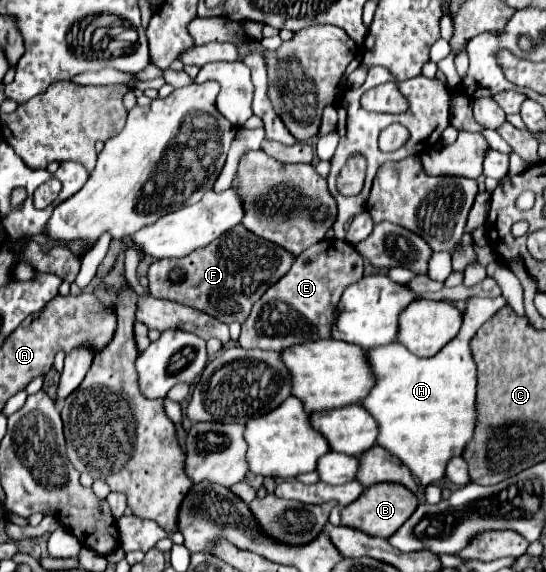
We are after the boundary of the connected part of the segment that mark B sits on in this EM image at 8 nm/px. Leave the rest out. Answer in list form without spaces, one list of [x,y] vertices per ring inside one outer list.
[[[378,482],[376,486],[368,486],[364,490],[364,494],[352,502],[352,506],[342,508],[342,524],[362,530],[370,536],[378,536],[378,538],[390,538],[416,510],[418,500],[416,494],[410,492],[406,486],[400,486],[396,482]]]

